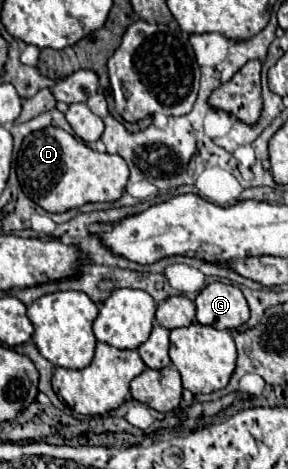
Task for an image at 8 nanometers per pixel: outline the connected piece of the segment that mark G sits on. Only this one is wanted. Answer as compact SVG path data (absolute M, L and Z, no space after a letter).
M211 282L195 300L197 322L213 328L239 328L249 320L249 306L237 286Z

